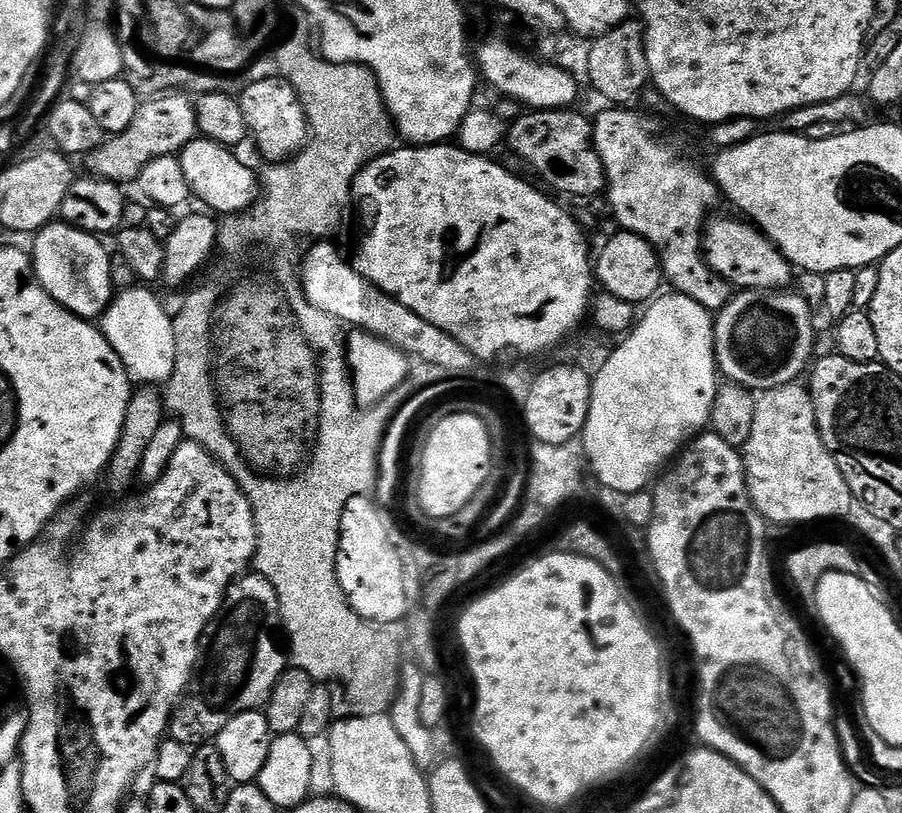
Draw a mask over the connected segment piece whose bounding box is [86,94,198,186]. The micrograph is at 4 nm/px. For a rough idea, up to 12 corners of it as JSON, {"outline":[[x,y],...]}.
{"outline":[[188,94],[139,105],[126,131],[89,152],[93,177],[127,185],[197,139]]}

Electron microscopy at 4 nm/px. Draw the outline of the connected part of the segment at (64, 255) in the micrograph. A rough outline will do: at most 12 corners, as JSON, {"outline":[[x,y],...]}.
{"outline":[[63,222],[35,233],[36,280],[92,322],[114,299],[105,241]]}

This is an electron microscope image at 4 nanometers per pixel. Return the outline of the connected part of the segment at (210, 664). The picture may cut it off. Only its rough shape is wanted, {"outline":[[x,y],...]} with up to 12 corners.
{"outline":[[267,578],[230,585],[171,739],[215,741],[289,667]]}

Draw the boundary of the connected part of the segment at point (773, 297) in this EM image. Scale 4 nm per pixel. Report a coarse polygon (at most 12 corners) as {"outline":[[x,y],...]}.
{"outline":[[745,288],[715,313],[716,367],[795,384],[818,327],[807,298]]}

